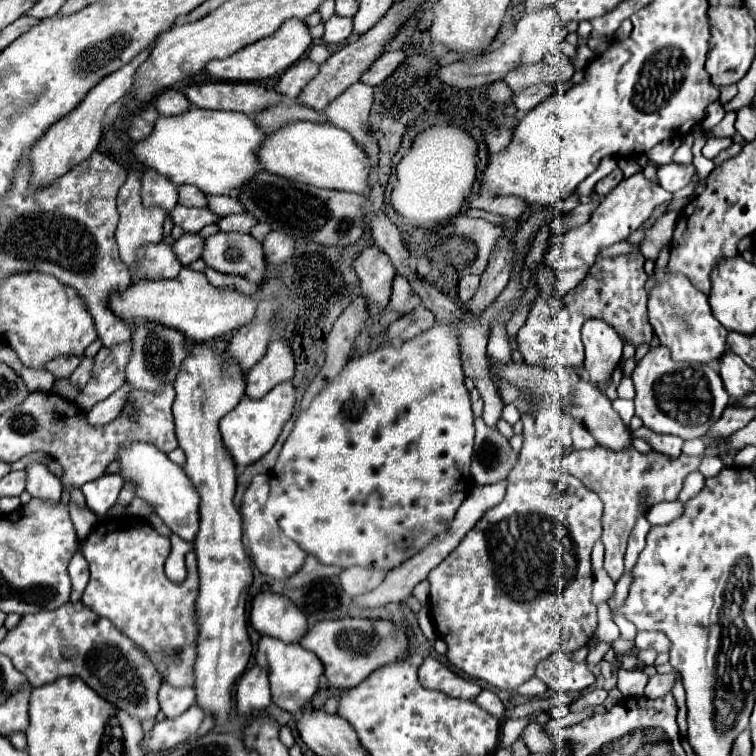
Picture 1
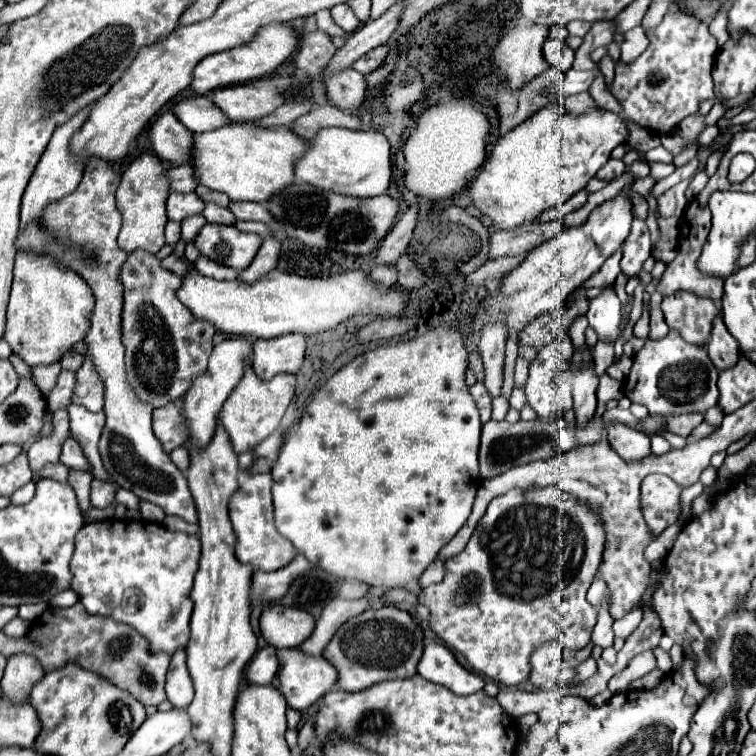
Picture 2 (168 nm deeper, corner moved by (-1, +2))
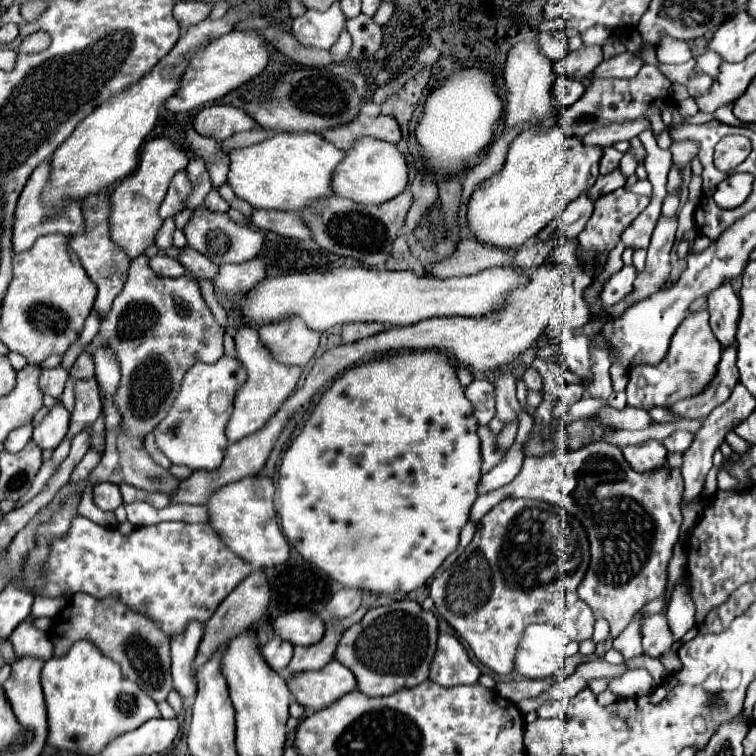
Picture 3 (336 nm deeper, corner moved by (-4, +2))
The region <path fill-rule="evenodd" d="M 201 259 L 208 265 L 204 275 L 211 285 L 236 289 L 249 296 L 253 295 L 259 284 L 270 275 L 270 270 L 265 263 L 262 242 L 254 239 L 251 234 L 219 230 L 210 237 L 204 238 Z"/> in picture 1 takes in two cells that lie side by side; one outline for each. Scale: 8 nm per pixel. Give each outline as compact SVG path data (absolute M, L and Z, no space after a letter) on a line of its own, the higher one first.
M219 230L204 238L201 259L215 271L241 275L258 285L270 275L262 242L251 234Z
M207 267L204 275L209 280L209 283L215 287L229 288L231 290L236 289L249 296L253 295L259 286L255 282L249 282L249 279L245 279L241 275L220 273L219 271L213 270L212 267Z

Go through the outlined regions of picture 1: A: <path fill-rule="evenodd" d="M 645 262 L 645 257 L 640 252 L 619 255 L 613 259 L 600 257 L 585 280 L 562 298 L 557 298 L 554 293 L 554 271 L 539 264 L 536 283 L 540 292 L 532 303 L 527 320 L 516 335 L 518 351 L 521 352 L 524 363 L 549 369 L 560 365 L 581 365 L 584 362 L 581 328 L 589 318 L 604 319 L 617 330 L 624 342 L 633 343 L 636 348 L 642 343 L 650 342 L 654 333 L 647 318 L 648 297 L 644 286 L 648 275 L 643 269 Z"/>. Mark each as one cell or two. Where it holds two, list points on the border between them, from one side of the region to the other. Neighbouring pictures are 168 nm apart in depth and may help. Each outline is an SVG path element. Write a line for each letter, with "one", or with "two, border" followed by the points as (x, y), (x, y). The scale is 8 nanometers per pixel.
A: one

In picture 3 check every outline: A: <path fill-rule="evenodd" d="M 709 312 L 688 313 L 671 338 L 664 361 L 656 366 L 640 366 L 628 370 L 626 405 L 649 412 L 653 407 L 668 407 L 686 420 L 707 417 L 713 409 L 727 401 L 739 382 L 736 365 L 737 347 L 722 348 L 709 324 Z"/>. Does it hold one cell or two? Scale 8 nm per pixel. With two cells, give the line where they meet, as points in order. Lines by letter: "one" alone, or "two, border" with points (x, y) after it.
A: two, border (722, 348), (716, 370), (709, 382), (700, 392), (678, 400), (670, 407)

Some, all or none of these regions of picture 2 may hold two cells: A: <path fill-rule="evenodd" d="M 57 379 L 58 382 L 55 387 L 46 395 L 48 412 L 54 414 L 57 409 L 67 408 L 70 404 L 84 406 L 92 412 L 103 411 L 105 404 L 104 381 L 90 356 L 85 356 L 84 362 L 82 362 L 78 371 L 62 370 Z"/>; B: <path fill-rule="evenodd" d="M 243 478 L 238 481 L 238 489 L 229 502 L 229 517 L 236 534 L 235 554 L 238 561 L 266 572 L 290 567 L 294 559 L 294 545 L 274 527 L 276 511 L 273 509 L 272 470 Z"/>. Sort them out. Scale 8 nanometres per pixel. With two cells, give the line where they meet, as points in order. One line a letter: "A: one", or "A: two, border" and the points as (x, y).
A: two, border (76, 372), (75, 386), (72, 394), (73, 403)
B: one

